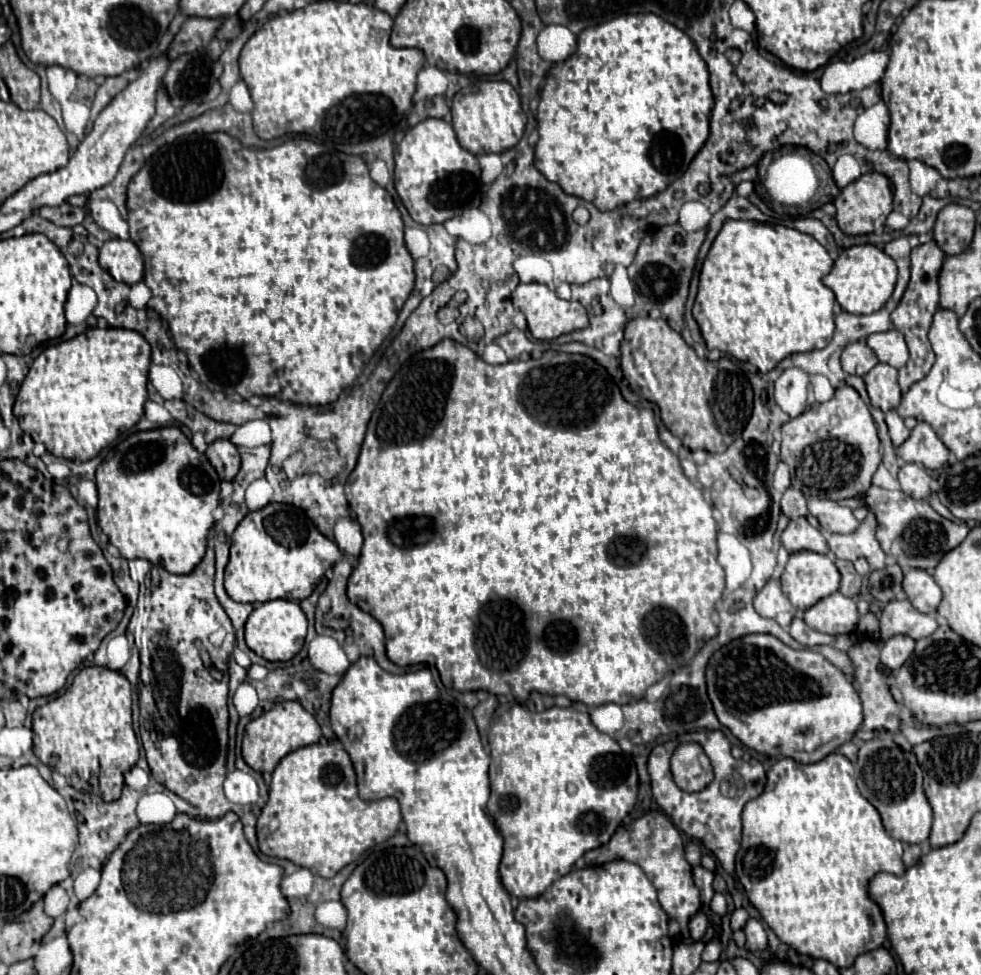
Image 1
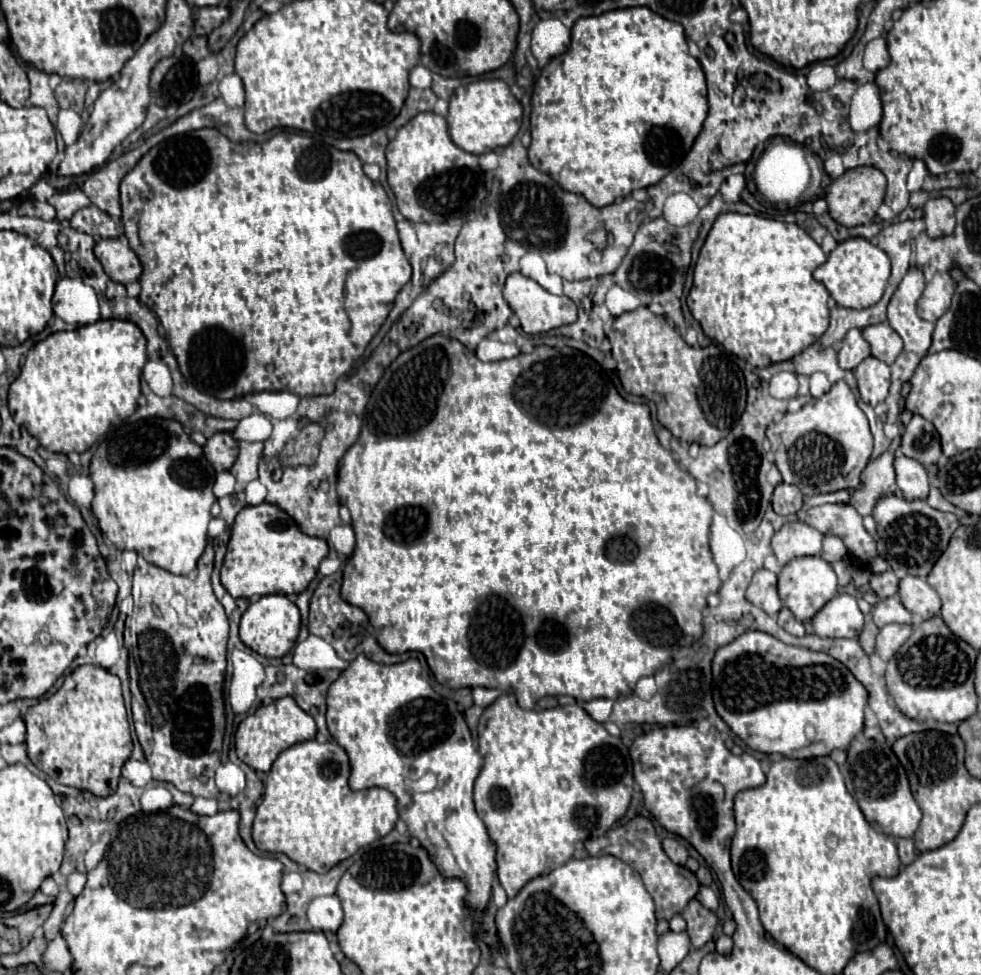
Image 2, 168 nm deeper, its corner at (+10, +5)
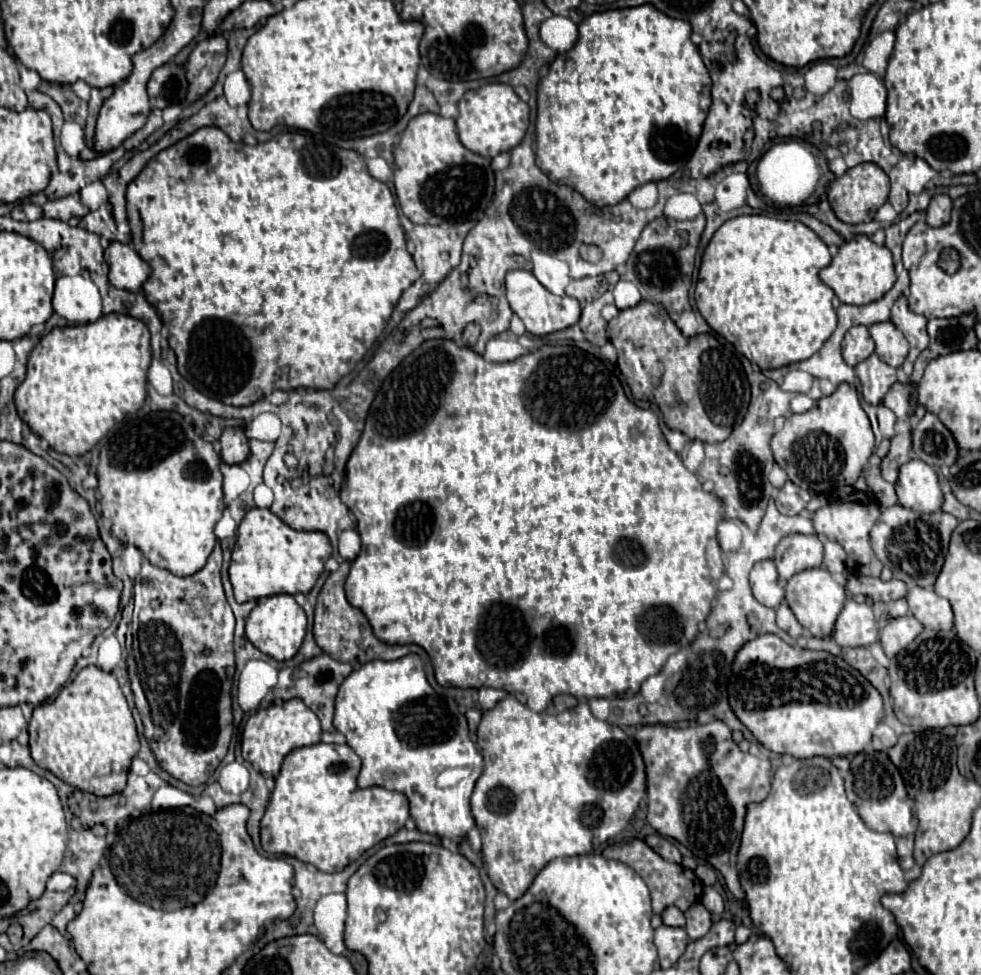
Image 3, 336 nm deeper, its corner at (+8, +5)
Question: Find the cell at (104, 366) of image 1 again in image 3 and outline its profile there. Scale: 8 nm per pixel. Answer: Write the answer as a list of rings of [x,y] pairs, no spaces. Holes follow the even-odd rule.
[[[110,313],[110,315],[104,315],[100,317],[98,321],[94,323],[84,323],[84,325],[72,325],[72,327],[56,327],[52,329],[48,335],[44,335],[38,345],[34,347],[30,359],[28,359],[28,373],[26,373],[26,379],[20,383],[20,387],[16,389],[14,393],[14,401],[16,401],[16,409],[18,409],[18,415],[24,423],[28,423],[28,427],[42,439],[48,441],[48,445],[58,451],[58,453],[66,453],[66,455],[84,455],[88,453],[116,423],[120,423],[126,415],[132,415],[136,413],[144,399],[146,399],[146,371],[150,367],[150,331],[148,327],[140,321],[140,319],[134,319],[130,315],[120,315],[120,313]]]

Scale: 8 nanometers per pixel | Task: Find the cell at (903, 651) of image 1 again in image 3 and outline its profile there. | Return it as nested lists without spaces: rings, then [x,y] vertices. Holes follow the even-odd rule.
[[[914,615],[898,617],[898,621],[890,621],[880,631],[880,641],[884,647],[884,653],[888,657],[894,657],[898,651],[902,651],[914,637],[922,631],[922,623]]]

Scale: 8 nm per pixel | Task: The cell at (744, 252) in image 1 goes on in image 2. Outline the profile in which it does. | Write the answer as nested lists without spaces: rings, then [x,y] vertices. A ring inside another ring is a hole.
[[[722,213],[698,255],[694,267],[694,289],[688,295],[688,307],[702,325],[706,337],[718,341],[736,357],[754,367],[766,367],[796,357],[808,345],[820,339],[828,329],[828,289],[812,273],[826,263],[822,247],[796,223],[784,223],[760,214]]]

